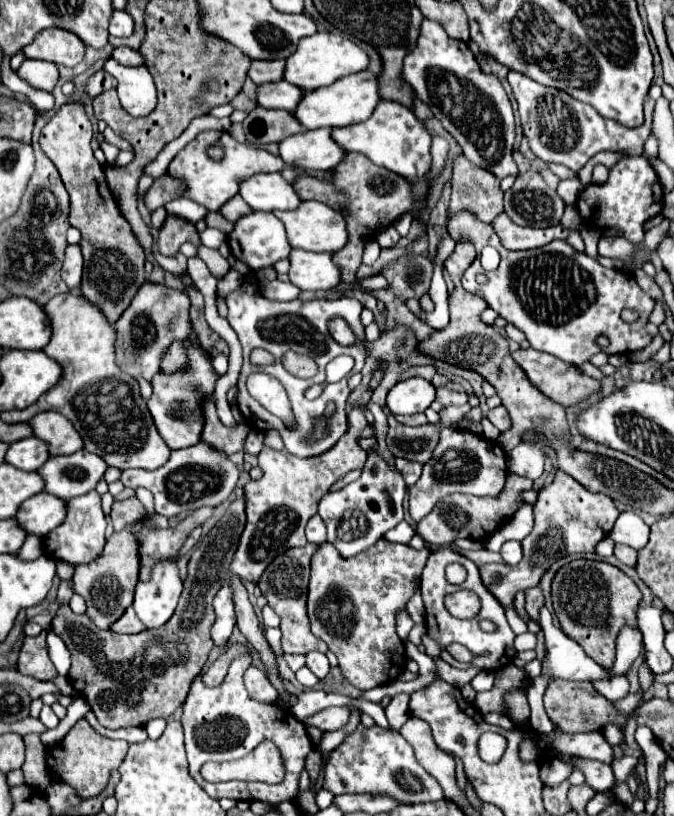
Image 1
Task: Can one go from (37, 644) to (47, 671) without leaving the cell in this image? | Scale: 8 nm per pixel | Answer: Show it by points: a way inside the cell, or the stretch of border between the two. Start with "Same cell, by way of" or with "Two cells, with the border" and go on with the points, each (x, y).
Same cell, by way of (40, 658)

